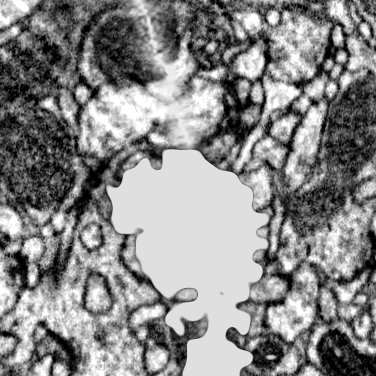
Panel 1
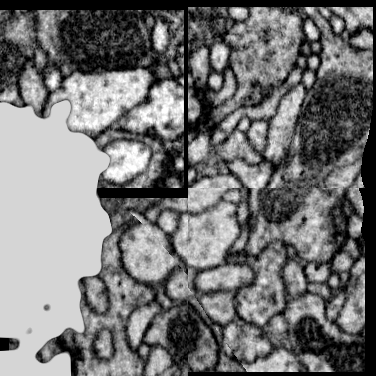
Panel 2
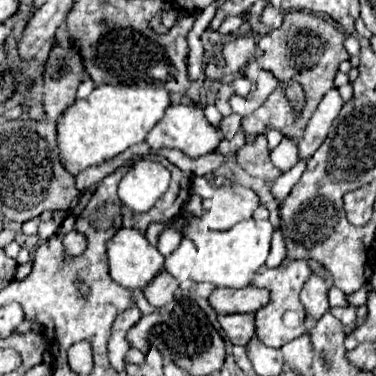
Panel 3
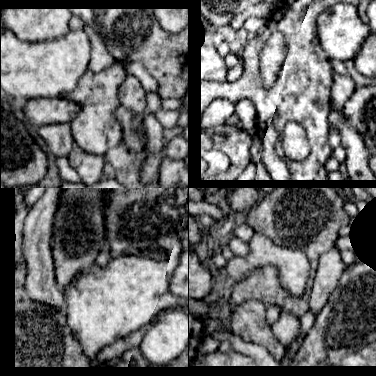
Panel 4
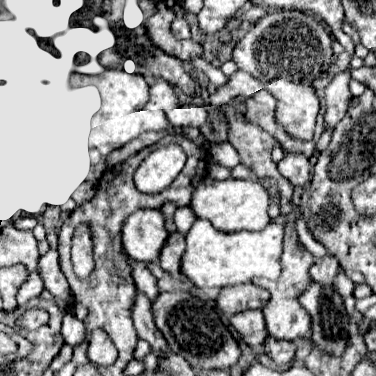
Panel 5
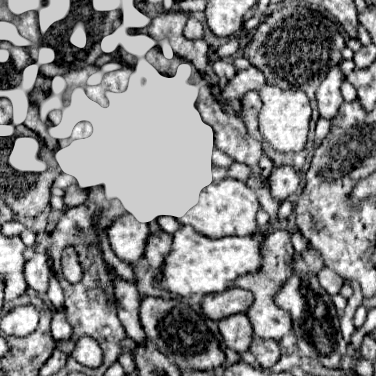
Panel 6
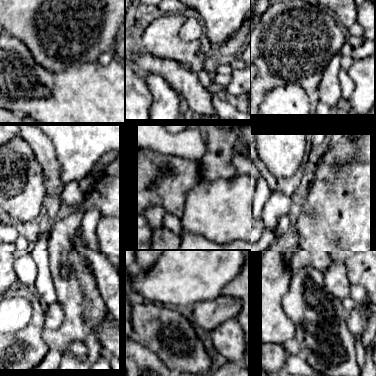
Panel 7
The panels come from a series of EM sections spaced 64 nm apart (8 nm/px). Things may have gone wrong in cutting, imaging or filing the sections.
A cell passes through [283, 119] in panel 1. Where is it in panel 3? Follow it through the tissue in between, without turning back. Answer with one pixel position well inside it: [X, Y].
[284, 157]

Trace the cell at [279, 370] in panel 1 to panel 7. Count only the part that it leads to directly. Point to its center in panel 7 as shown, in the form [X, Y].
[273, 359]

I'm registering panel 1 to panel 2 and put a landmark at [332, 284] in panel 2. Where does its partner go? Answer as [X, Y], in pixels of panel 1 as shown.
[359, 301]

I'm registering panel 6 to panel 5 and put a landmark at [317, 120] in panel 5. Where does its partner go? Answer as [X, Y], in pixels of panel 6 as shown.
[306, 123]

